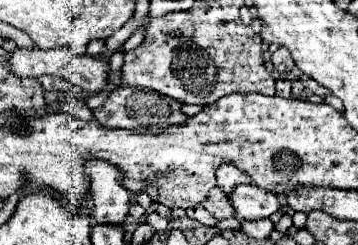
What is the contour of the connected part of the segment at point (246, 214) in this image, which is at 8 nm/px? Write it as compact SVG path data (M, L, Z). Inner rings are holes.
M238 185L228 195L238 221L258 221L266 219L280 209L276 193L258 189L256 185Z

